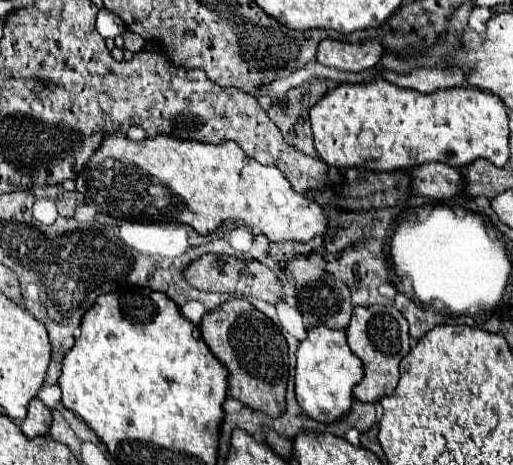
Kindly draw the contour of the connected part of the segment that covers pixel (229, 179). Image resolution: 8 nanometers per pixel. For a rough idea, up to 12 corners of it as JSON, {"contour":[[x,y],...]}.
{"contour":[[106,135],[76,177],[98,213],[326,235],[322,207],[236,143]]}

